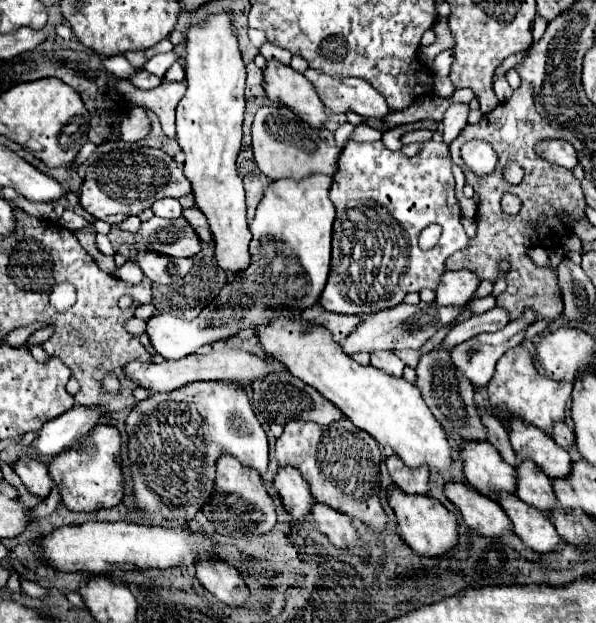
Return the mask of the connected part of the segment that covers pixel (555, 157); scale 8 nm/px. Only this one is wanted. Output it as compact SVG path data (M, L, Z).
M541 140L541 142L537 142L535 152L537 152L537 156L541 156L543 160L547 160L551 164L557 164L557 166L563 166L569 170L573 170L577 166L575 148L565 140Z

